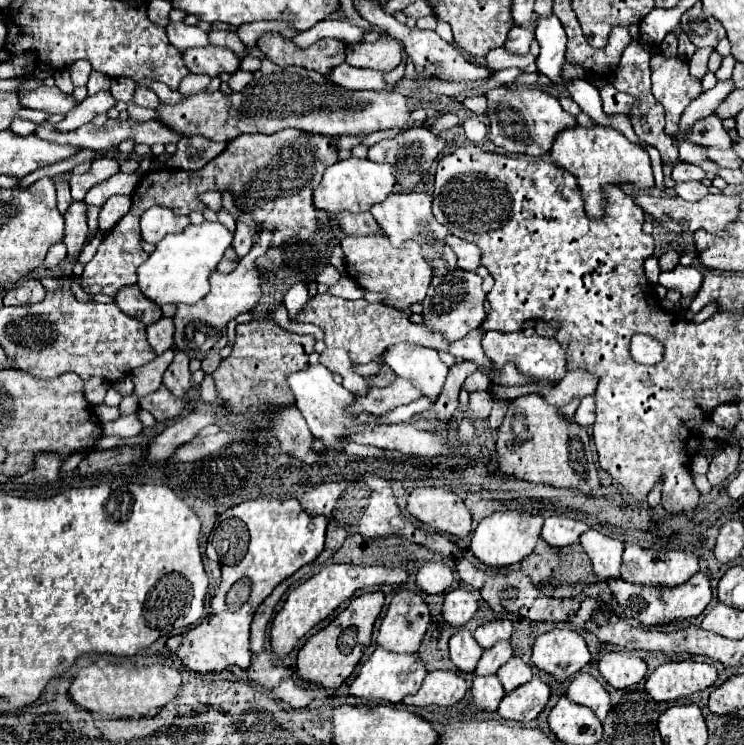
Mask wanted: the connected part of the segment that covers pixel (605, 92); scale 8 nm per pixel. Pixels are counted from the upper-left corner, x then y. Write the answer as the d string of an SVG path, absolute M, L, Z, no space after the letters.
M610 82L600 86L600 98L604 104L604 112L606 114L630 114L630 110L634 108L634 96L616 90Z

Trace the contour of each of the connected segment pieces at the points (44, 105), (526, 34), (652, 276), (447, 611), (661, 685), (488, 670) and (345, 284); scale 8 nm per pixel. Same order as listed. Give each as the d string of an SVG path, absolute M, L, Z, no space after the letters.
M38 86L34 90L18 90L22 108L36 108L48 114L66 114L76 106L74 98L64 94L58 86Z
M514 26L510 32L508 32L508 40L506 40L506 48L510 52L516 52L516 54L526 54L530 52L530 44L534 40L534 30L530 26Z
M652 254L646 258L644 262L644 270L646 270L646 278L652 284L658 284L658 276L660 276L660 264L658 264L658 256Z
M454 588L444 598L442 614L450 626L458 628L458 626L464 626L474 616L476 610L478 610L476 594L468 588Z
M670 660L660 664L646 680L648 694L662 700L676 700L690 696L692 692L704 690L712 686L718 678L716 666L710 662L694 662L694 660Z
M508 640L496 642L496 646L484 650L474 674L494 674L504 662L508 662L508 658L514 654L514 648L510 646Z
M342 277L335 285L330 286L329 293L341 298L356 300L364 298L365 290L349 277Z

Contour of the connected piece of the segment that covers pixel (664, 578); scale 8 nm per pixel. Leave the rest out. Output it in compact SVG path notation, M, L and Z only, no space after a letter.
M626 544L622 554L622 578L636 584L654 584L654 586L676 586L692 578L698 572L698 558L688 550L664 550L642 548L638 544Z

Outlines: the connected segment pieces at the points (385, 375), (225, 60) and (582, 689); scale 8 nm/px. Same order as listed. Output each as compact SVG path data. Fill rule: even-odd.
M384 366L376 376L372 376L372 380L370 380L370 386L386 386L388 382L392 382L396 376L394 376L394 372L388 368L388 366Z
M202 46L202 48L188 48L182 52L184 64L194 74L206 74L206 76L218 76L222 72L234 74L240 66L240 58L224 46Z
M578 672L570 682L566 696L576 704L592 708L600 720L604 720L610 712L610 694L592 674Z

